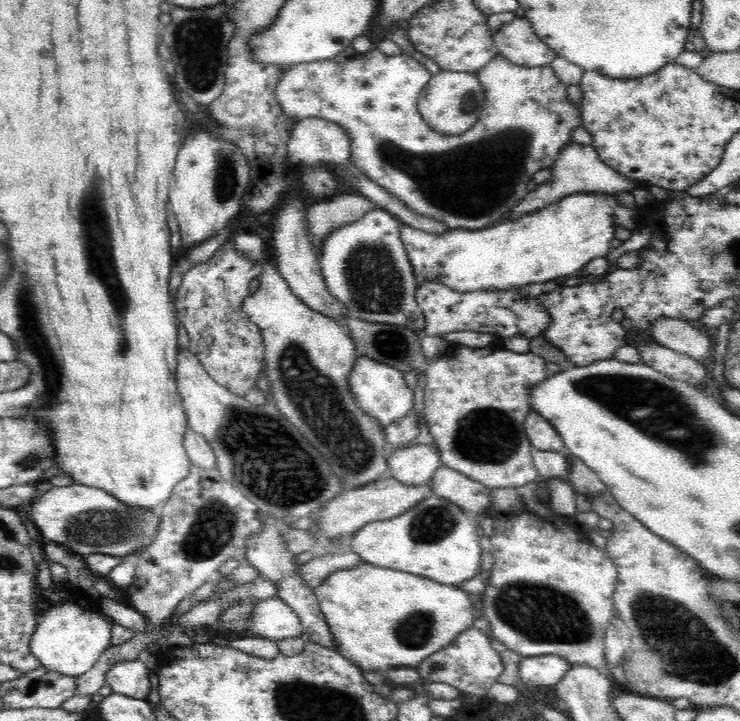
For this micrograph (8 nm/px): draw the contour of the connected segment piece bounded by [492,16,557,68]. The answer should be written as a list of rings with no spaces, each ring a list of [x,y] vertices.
[[[514,17],[493,34],[500,55],[524,67],[549,65],[557,54],[533,30],[527,18]]]

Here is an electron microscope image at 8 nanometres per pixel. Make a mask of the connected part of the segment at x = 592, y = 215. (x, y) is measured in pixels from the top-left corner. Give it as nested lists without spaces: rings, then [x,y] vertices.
[[[575,192],[532,215],[480,232],[449,230],[442,235],[400,226],[400,239],[414,268],[417,284],[438,281],[458,292],[512,288],[575,275],[596,258],[606,259],[615,228],[638,228],[640,208],[623,206],[612,193]]]

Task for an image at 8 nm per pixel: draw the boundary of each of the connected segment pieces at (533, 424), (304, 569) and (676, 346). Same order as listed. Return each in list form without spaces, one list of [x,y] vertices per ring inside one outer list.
[[[530,410],[525,416],[524,428],[527,437],[536,450],[565,452],[565,442],[555,426],[538,411]]]
[[[351,550],[338,554],[325,554],[319,557],[314,556],[305,564],[298,566],[298,573],[304,579],[304,583],[311,589],[320,586],[329,574],[336,570],[346,570],[358,566],[361,558]]]
[[[660,317],[652,324],[652,339],[658,345],[686,354],[704,362],[712,358],[714,343],[704,331],[697,330],[687,321],[672,317]]]

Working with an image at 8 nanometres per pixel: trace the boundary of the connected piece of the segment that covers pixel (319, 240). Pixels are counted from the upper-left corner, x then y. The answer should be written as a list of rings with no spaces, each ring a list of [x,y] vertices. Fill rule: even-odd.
[[[358,192],[315,202],[306,214],[313,249],[320,256],[322,245],[332,232],[365,218],[373,211],[382,211],[382,208]]]

